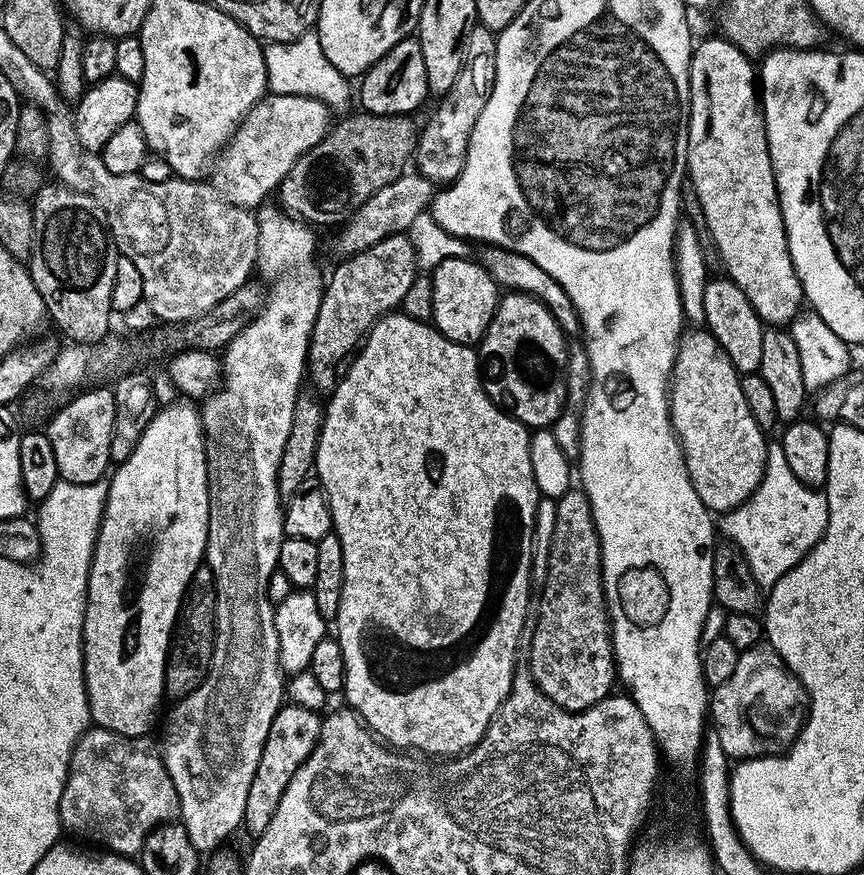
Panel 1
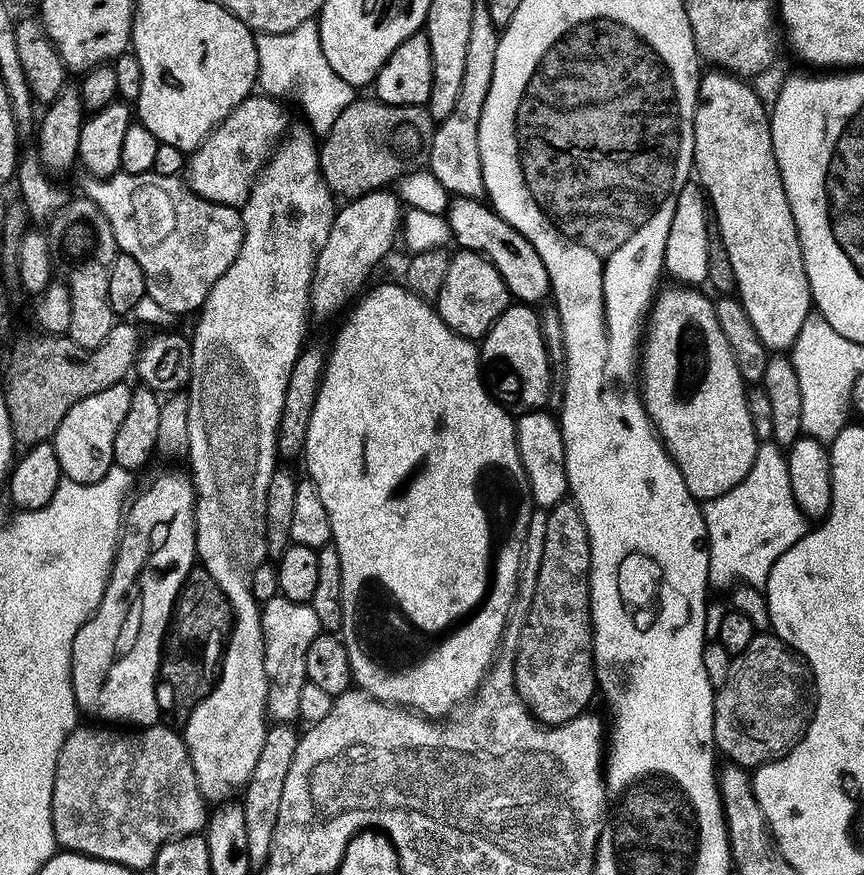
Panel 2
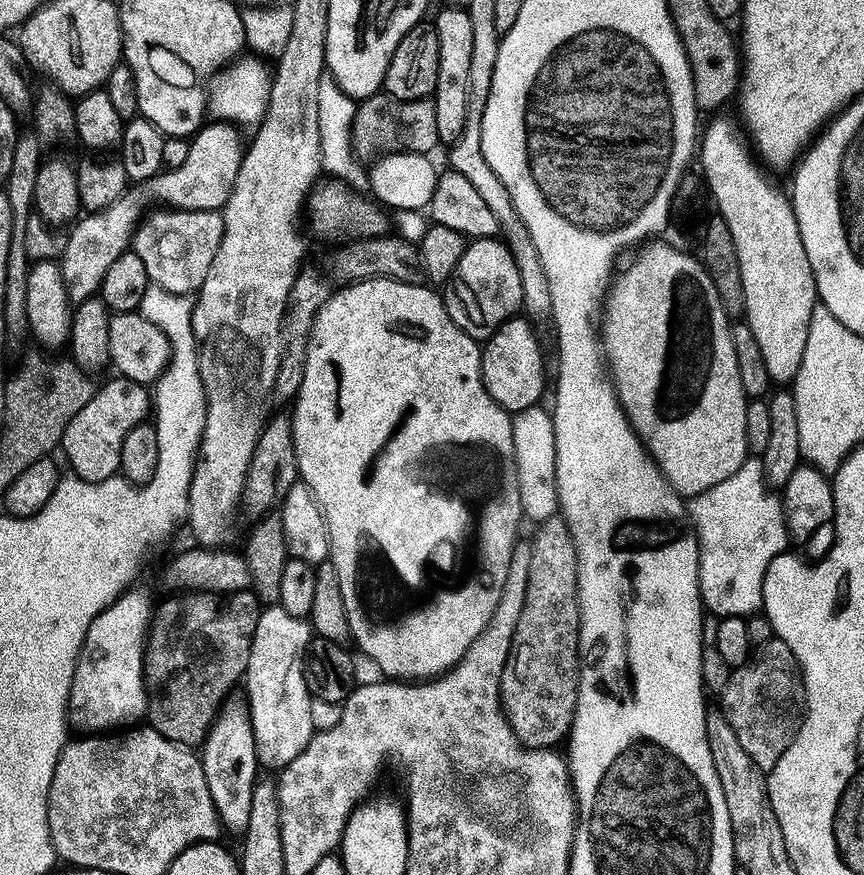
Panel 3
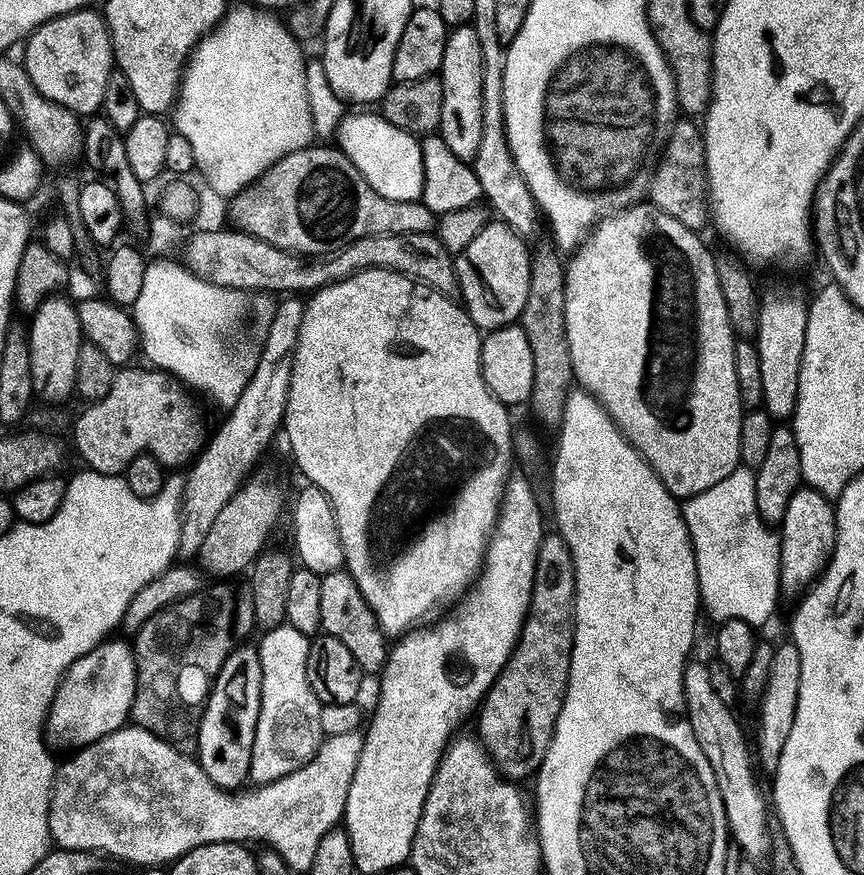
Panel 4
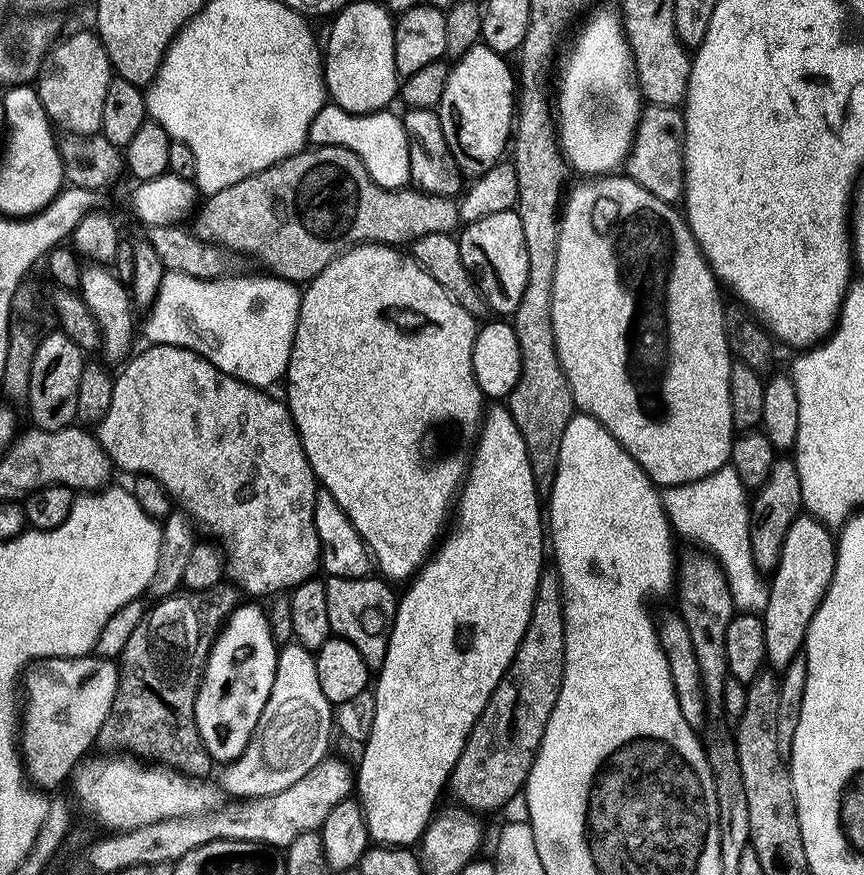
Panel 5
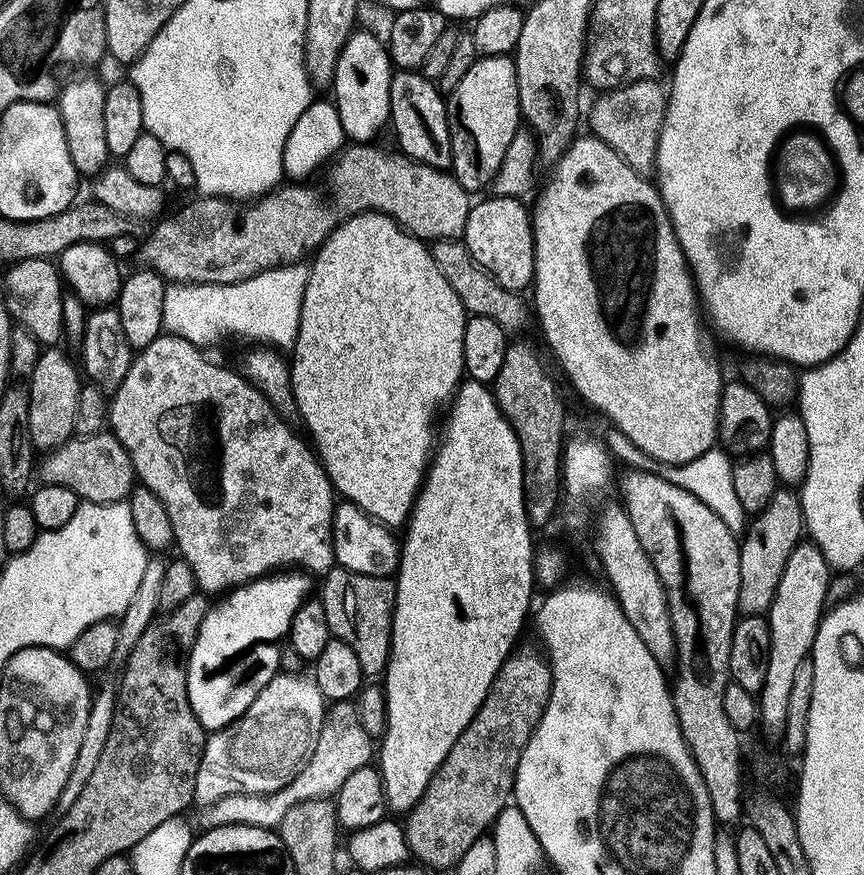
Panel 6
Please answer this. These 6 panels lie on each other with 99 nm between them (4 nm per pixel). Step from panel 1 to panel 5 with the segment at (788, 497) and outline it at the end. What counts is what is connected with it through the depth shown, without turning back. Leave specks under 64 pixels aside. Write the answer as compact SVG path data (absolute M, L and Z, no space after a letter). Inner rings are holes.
M725 466L701 480L664 488L660 492L660 501L664 503L668 523L675 533L692 540L688 542L699 546L719 565L724 574L724 583L728 585L728 597L732 599L733 609L763 613L768 601L768 584L750 550L750 492L744 487L742 478L738 478L738 470Z

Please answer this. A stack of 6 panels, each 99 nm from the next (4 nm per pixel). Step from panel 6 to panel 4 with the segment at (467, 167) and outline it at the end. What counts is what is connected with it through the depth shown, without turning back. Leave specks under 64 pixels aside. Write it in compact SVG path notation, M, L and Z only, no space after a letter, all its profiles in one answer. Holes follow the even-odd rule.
M456 26L449 31L438 75L442 82L442 118L438 134L458 158L475 161L482 142L482 42L478 42L478 34L472 27Z

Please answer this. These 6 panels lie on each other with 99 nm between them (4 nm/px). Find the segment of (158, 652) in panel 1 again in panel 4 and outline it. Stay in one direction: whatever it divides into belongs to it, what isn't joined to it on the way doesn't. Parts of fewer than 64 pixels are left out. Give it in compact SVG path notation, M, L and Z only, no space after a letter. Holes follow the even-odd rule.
M105 639L97 648L75 660L60 679L44 723L45 741L53 749L85 748L129 723L136 693L136 663L131 643L112 639Z

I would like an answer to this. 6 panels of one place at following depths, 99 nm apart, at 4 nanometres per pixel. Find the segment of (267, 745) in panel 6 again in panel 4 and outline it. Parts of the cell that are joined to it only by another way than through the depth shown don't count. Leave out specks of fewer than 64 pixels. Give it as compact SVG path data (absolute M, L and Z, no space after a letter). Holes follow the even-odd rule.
M287 622L267 629L258 643L262 666L262 694L254 746L250 754L248 775L253 785L269 784L314 758L322 743L319 726L320 699L310 690L306 678L306 654L309 637L303 636Z

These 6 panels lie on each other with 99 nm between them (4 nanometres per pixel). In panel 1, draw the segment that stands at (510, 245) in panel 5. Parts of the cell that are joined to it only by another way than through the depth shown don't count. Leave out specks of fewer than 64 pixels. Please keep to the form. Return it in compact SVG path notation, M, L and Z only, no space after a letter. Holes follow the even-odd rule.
M467 255L451 256L431 269L433 282L433 314L431 323L450 342L469 346L479 345L496 313L501 289L496 279L485 270L483 263L468 260Z

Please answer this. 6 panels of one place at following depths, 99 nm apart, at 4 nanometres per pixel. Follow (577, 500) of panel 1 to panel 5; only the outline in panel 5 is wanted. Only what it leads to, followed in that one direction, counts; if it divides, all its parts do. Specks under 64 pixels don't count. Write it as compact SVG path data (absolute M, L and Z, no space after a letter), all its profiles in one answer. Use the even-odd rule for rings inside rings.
M545 570L540 574L540 585L536 587L536 597L532 607L532 617L526 626L526 634L490 702L482 710L478 722L466 738L466 746L458 758L450 777L450 792L456 795L455 803L468 809L473 814L485 814L508 804L524 791L524 783L532 769L546 722L558 702L558 690L564 677L564 599L560 593L560 577L555 571Z

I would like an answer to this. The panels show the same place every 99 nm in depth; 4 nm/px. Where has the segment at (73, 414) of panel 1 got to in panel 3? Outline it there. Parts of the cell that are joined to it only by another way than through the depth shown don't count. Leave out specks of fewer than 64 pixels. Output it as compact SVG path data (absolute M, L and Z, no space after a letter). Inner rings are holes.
M115 379L100 384L86 406L74 414L65 428L62 451L72 467L69 469L86 482L102 482L119 473L122 438L126 438L134 426L145 423L150 416L149 389L143 384L135 384L133 380Z

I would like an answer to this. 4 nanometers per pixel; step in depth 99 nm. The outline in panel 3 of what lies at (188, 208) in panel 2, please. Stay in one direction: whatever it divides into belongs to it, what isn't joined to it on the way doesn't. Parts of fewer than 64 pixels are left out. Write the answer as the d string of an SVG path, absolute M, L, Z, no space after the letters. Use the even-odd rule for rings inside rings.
M160 211L164 212L152 212L149 216L147 213L137 223L130 241L131 251L142 260L149 281L155 287L175 296L199 293L224 237L224 217L219 211Z

